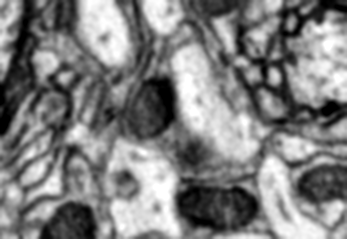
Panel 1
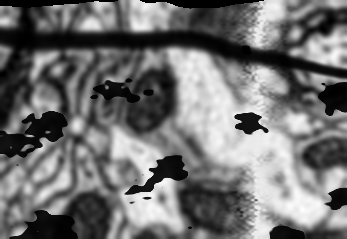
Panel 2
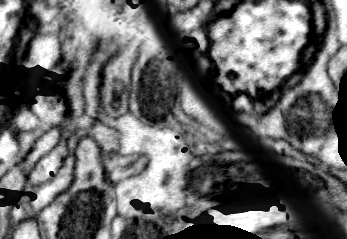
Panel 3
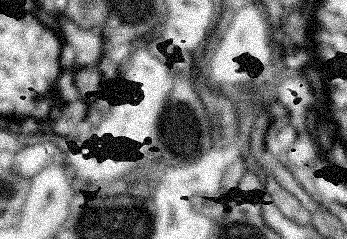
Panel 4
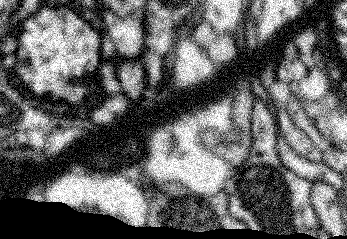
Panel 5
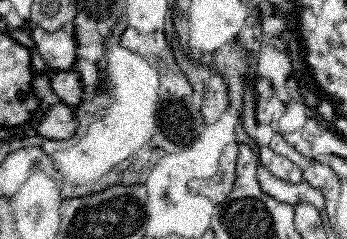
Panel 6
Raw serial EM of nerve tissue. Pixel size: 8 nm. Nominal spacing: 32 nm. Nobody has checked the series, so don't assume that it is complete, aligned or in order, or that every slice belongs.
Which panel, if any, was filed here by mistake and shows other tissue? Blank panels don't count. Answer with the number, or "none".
none

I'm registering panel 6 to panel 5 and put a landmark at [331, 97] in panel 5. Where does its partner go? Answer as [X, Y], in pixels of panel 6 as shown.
[309, 123]

